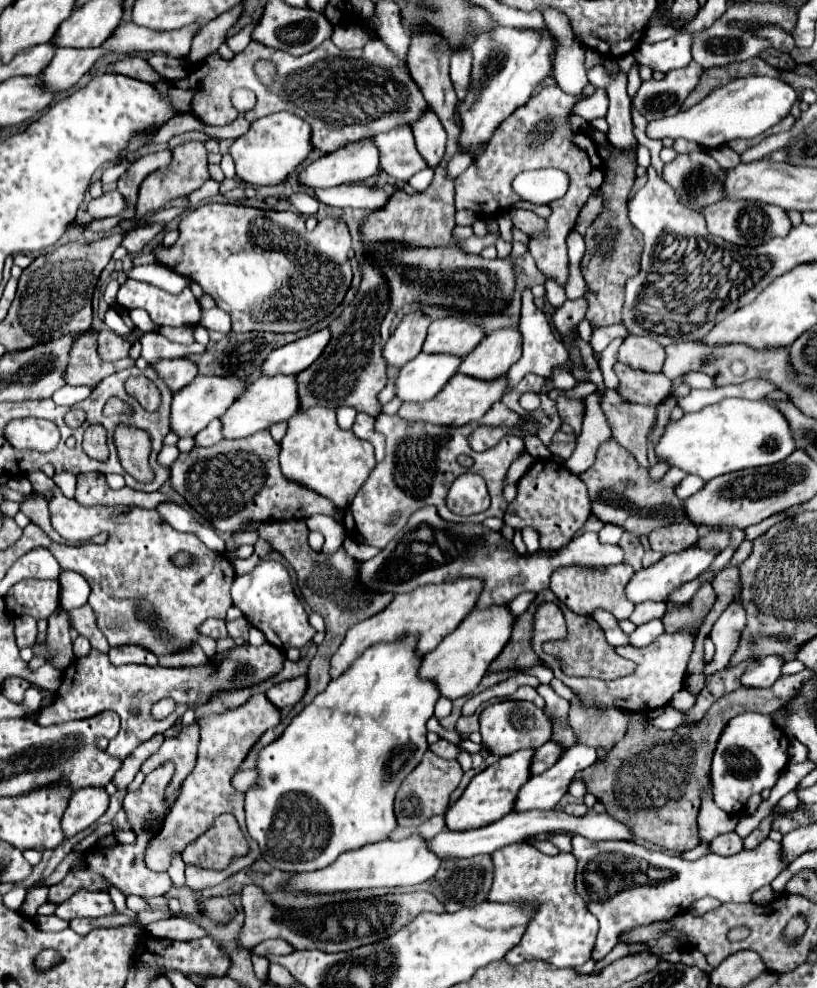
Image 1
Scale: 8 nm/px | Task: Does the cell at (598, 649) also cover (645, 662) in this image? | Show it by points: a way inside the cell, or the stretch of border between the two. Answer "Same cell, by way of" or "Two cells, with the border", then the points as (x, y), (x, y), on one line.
Two cells, with the border (598, 679), (616, 680), (634, 672), (636, 664), (628, 658), (618, 655), (615, 648)

